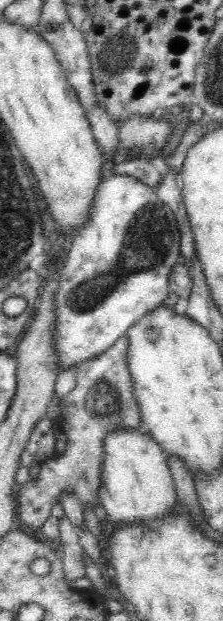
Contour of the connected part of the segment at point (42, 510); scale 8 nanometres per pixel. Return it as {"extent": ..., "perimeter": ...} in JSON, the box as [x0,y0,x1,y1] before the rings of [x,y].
{"extent":[17,336,143,532],"perimeter":[[[127,336],[118,338],[104,353],[89,358],[77,366],[76,386],[61,401],[60,420],[62,430],[68,438],[64,454],[46,459],[40,464],[36,482],[20,486],[17,510],[18,524],[31,532],[42,527],[51,515],[50,508],[58,502],[62,490],[72,490],[81,504],[98,504],[98,488],[102,484],[103,439],[116,428],[142,430],[143,422],[138,403],[132,392],[132,380],[127,366],[126,352],[129,346]]]}

